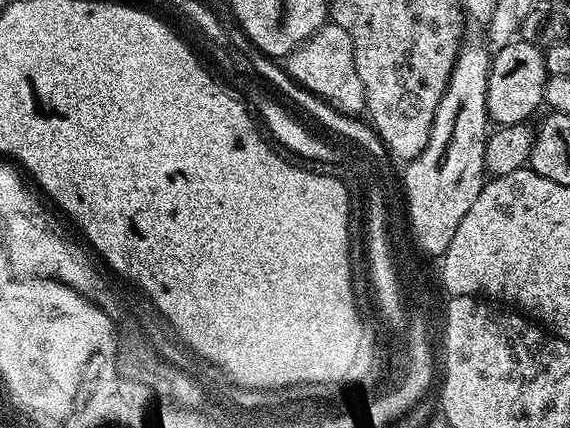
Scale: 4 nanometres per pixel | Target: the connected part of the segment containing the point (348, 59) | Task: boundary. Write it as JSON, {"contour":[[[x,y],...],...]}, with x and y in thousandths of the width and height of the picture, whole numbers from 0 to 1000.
{"contour":[[[570,51],[528,110],[518,110],[496,140],[495,154],[507,180],[547,222],[577,241],[604,269],[632,273],[642,259],[642,217],[635,208],[635,180],[621,152],[621,105],[614,77],[591,54]]]}

